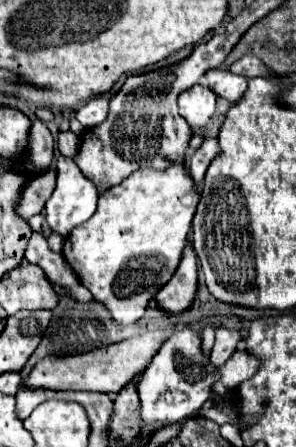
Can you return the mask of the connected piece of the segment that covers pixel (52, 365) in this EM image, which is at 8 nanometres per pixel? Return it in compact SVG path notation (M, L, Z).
M176 329L166 331L148 331L138 337L124 339L120 343L112 343L100 349L92 349L80 355L48 355L40 359L30 371L28 379L22 381L26 389L50 389L50 391L98 391L108 393L112 401L118 391L140 371L144 371L150 359L156 355L164 339L168 339Z

